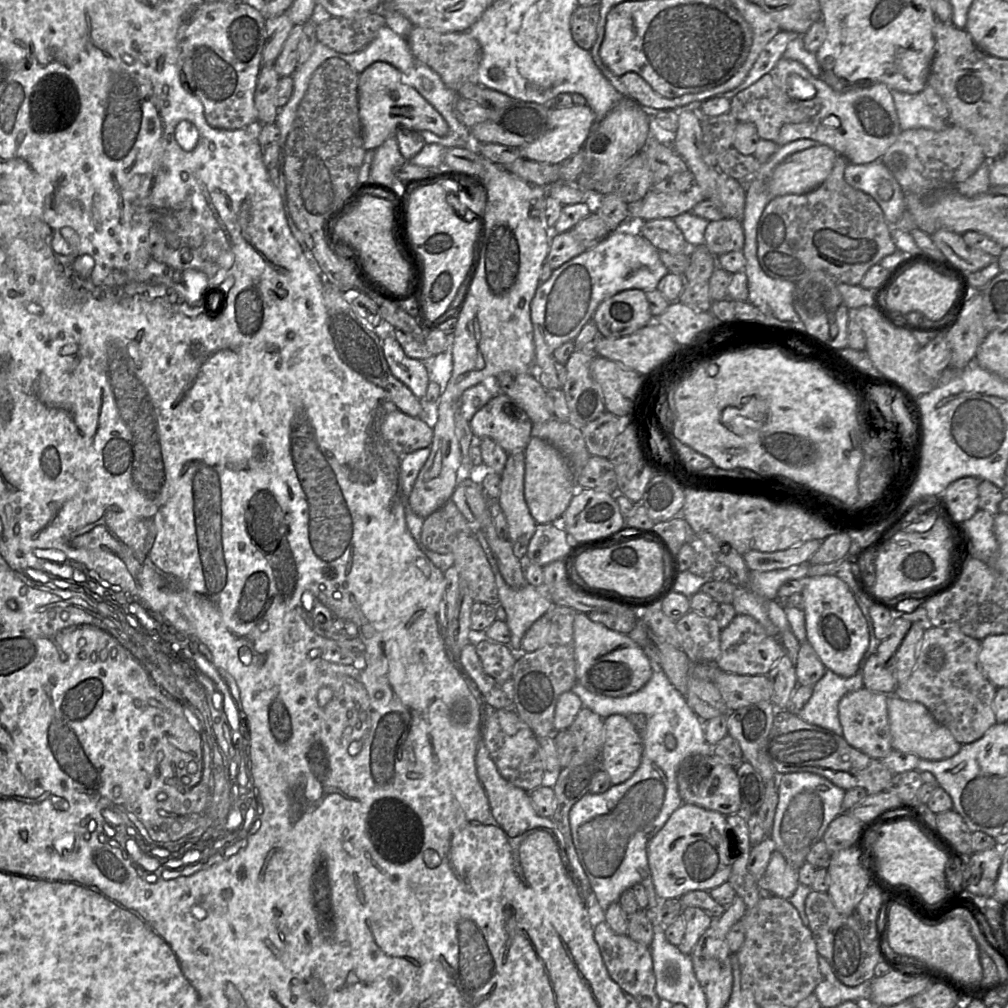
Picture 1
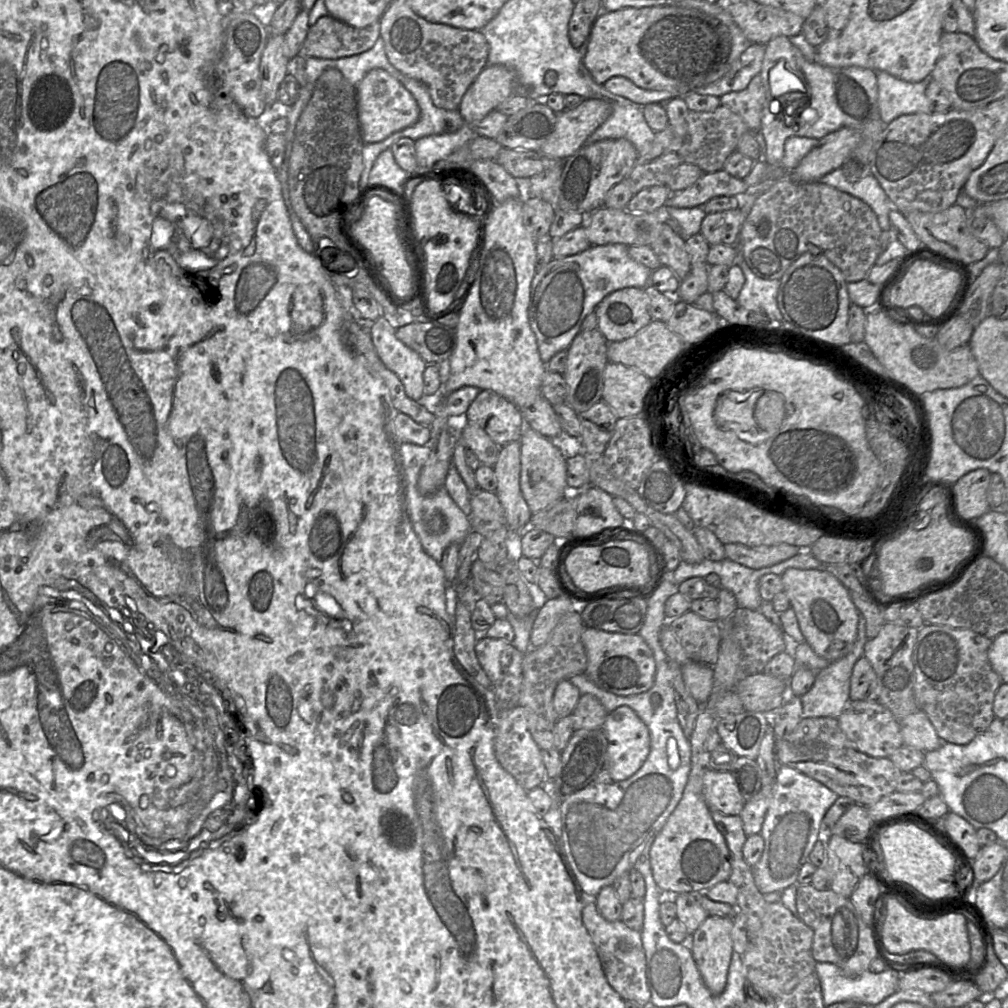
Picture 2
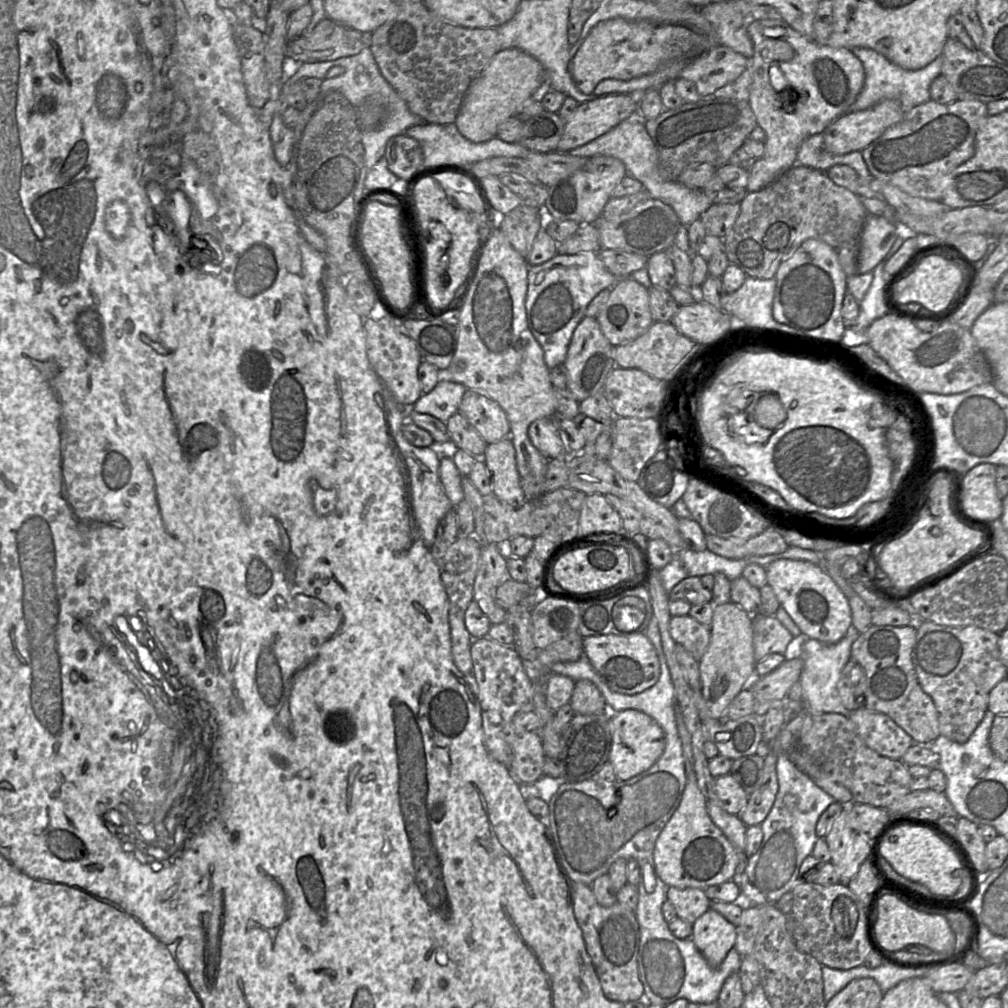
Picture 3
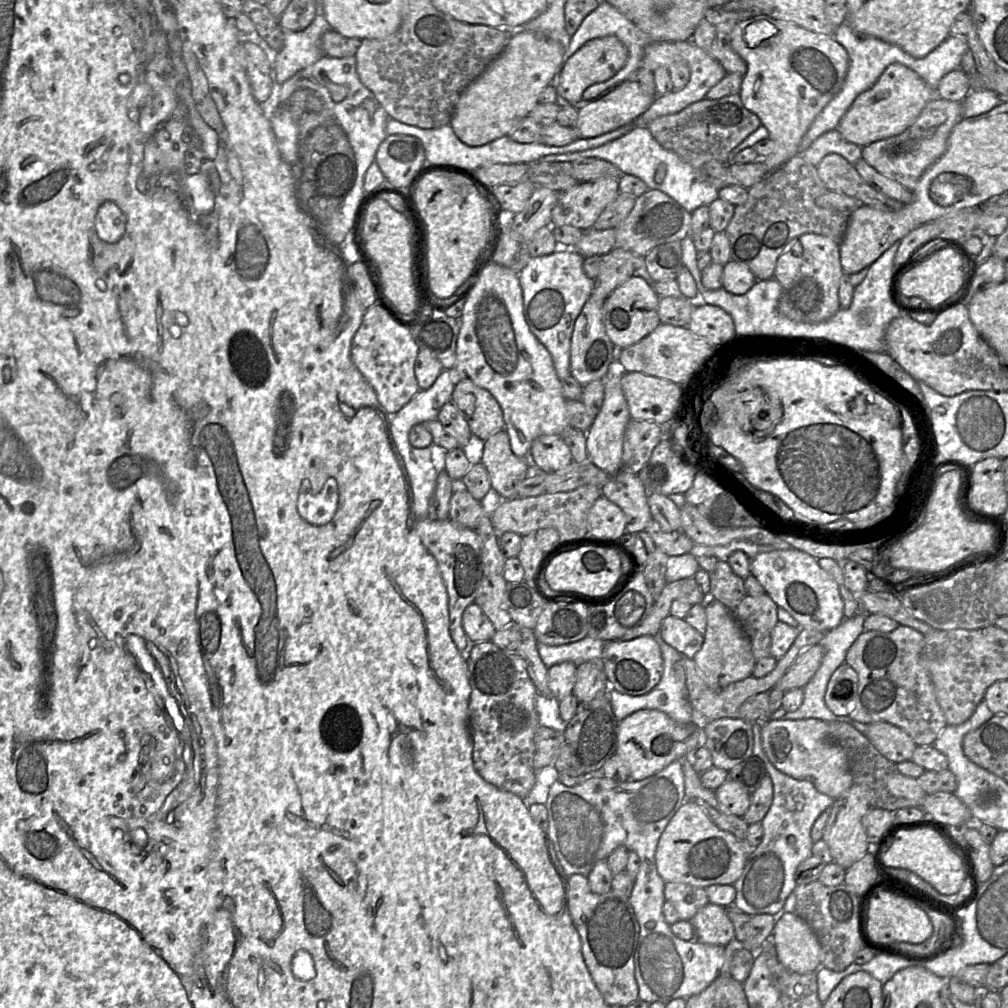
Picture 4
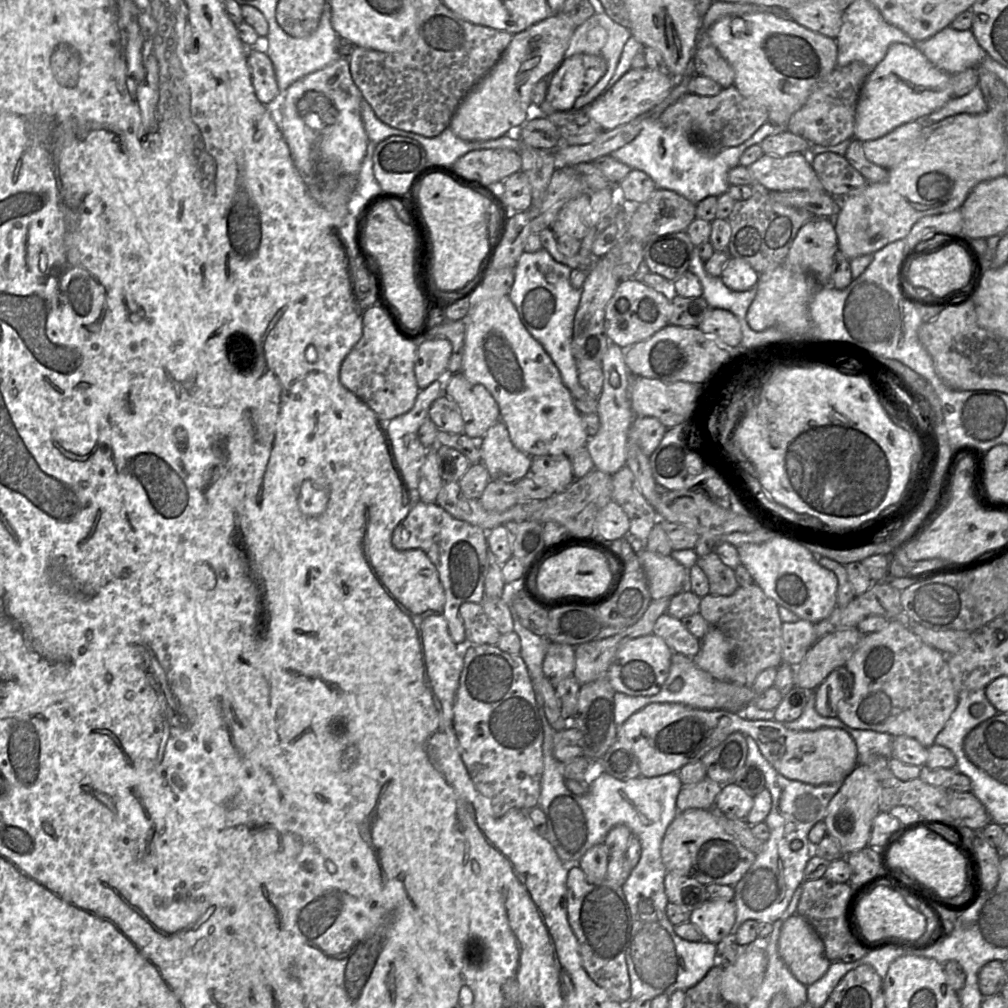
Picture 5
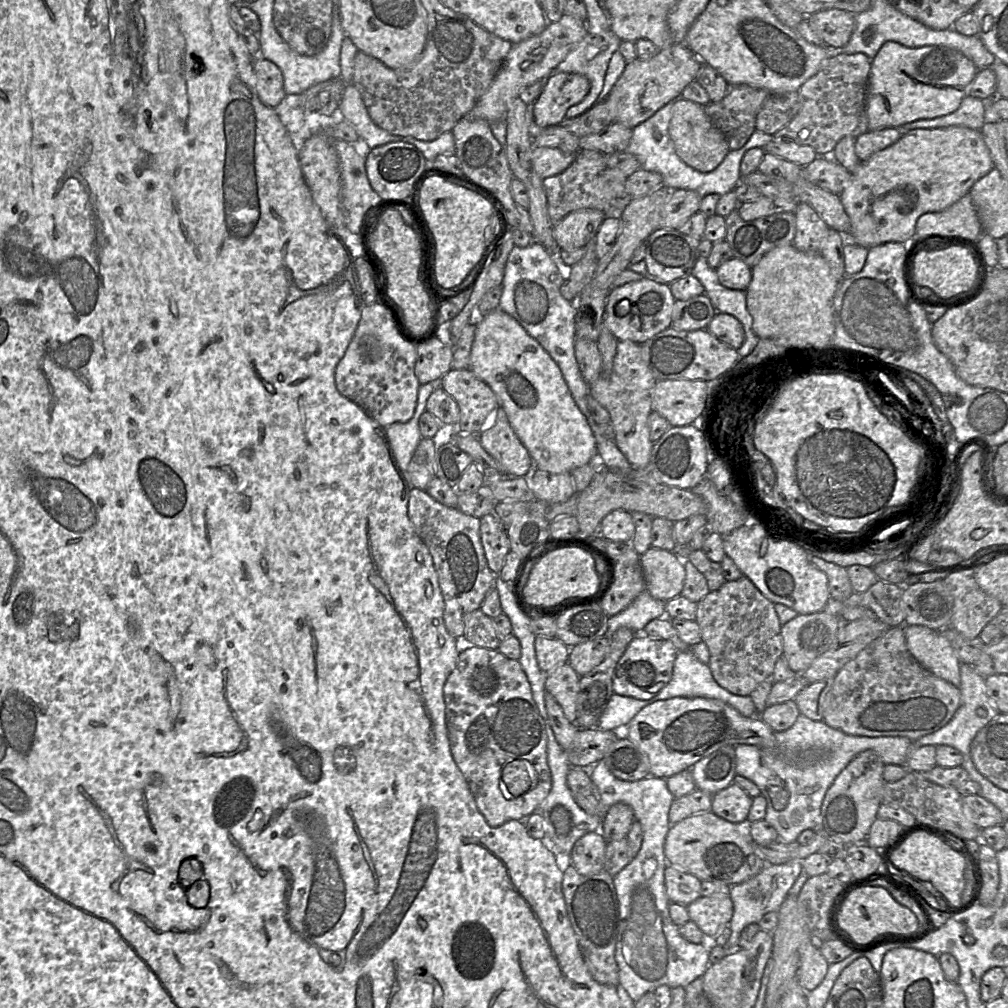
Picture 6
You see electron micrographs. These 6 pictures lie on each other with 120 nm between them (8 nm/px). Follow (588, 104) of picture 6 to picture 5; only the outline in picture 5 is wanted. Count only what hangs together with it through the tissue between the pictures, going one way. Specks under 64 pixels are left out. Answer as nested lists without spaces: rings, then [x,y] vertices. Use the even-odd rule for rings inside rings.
[[[606,13],[592,15],[582,25],[574,30],[569,46],[564,54],[565,59],[576,54],[596,55],[605,59],[607,70],[597,84],[584,96],[579,97],[572,110],[581,110],[594,99],[598,98],[602,90],[607,86],[615,73],[623,47],[627,40],[632,37],[631,32],[620,24],[614,22]]]

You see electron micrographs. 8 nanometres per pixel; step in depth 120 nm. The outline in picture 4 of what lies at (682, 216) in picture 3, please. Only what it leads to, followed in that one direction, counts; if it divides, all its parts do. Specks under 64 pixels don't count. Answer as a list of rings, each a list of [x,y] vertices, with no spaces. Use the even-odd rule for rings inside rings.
[[[633,127],[630,132],[597,148],[566,154],[547,155],[533,163],[571,162],[583,158],[599,158],[615,165],[621,174],[643,180],[649,189],[659,190],[673,198],[688,212],[710,205],[718,198],[718,190],[700,178],[700,167],[683,161],[674,152],[663,148],[647,127]]]

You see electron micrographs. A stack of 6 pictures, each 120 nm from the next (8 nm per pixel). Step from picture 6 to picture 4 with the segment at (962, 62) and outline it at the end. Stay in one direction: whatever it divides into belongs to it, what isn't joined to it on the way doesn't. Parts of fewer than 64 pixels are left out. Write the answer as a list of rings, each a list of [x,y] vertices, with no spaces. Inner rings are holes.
[[[894,63],[886,68],[872,88],[855,99],[837,129],[846,141],[864,147],[901,134],[915,122],[924,107],[935,97],[936,89],[928,86],[916,72]]]

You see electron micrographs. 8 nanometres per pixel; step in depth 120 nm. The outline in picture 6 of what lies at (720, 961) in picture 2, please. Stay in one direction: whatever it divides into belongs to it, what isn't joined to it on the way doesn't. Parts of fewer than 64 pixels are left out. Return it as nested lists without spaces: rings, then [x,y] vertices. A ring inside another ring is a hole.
[[[700,896],[687,906],[690,920],[705,934],[714,939],[727,926],[733,916],[734,906],[729,896]]]

